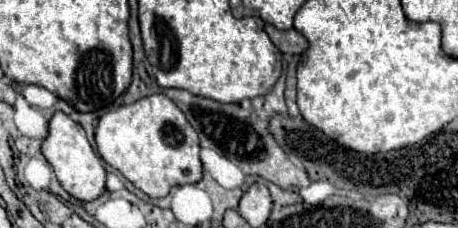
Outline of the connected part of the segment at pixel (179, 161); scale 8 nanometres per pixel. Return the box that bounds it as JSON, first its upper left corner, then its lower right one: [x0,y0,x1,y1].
[94,93,202,197]

